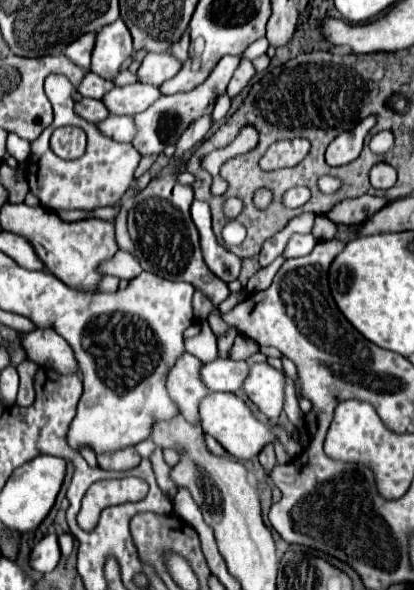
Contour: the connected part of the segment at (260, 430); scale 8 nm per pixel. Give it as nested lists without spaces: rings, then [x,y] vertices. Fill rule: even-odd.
[[[211,392],[207,398],[203,398],[201,402],[201,420],[203,420],[203,430],[207,434],[211,434],[233,458],[237,460],[251,460],[251,458],[257,458],[259,452],[265,448],[265,446],[273,446],[277,440],[283,444],[283,446],[289,446],[285,448],[285,452],[295,458],[301,454],[301,444],[299,440],[295,440],[283,426],[275,424],[275,426],[267,426],[263,424],[261,420],[255,418],[255,414],[251,412],[251,408],[241,400],[237,398],[235,394],[223,394],[223,392]]]

